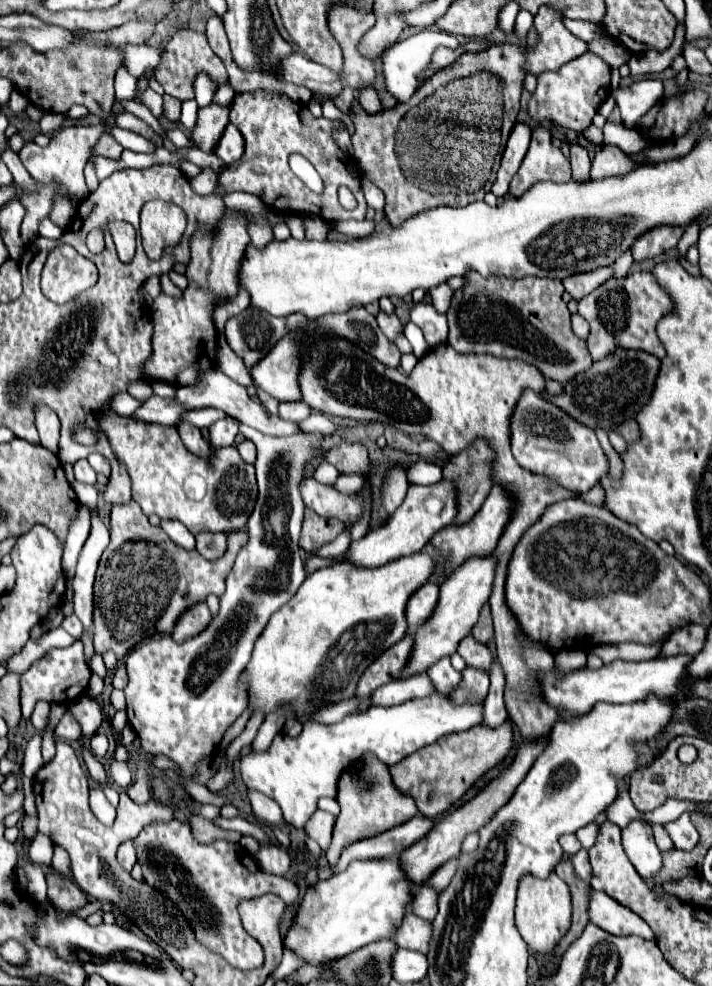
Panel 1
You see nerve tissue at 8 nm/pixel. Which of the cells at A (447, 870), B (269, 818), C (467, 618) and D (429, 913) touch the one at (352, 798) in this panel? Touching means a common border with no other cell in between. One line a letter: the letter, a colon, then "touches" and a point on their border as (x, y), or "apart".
A: apart
B: apart
C: apart
D: apart

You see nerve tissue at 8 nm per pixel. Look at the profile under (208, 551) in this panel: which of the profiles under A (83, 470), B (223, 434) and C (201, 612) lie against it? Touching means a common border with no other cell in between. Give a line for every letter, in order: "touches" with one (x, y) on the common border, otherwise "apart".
A: apart
B: apart
C: apart

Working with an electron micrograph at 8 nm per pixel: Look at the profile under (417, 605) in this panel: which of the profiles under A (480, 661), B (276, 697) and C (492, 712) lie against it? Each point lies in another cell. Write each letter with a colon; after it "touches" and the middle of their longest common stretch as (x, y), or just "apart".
A: apart
B: touches (409, 601)
C: apart

